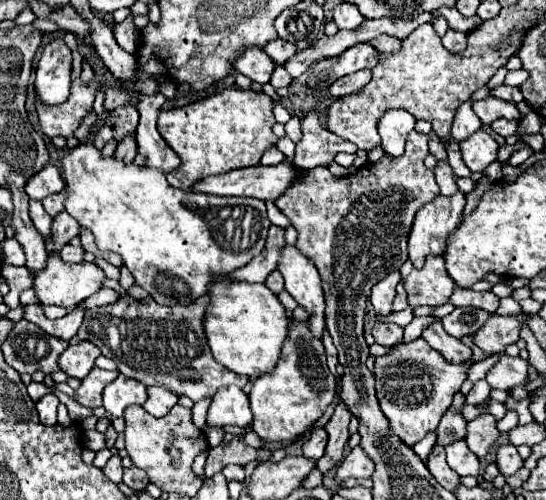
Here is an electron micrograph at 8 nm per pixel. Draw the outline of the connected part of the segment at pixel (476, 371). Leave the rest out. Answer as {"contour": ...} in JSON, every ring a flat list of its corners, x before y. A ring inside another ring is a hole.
{"contour":[[496,353,488,357,484,361,474,363,469,371,467,379,472,383,476,383,479,380,485,378,486,373,497,363,500,355,503,353]]}

